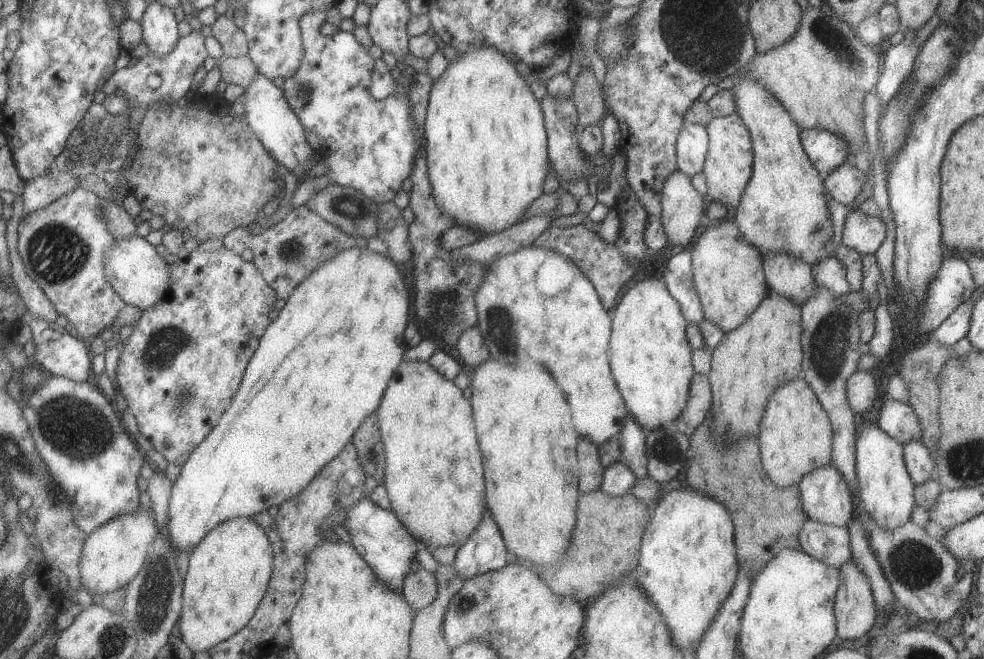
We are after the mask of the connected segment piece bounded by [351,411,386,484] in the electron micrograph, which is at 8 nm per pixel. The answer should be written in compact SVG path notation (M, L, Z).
M374 411L360 424L351 442L357 448L364 472L381 484L384 480L386 455L378 423L377 411Z

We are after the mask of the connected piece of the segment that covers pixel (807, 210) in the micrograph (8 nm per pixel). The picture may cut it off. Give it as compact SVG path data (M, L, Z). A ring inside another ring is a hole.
M745 70L742 78L738 80L738 84L732 88L732 92L734 92L734 100L736 100L736 113L744 120L754 148L752 176L740 198L740 204L736 208L735 222L738 225L738 230L748 241L748 244L753 244L761 255L768 254L768 252L784 252L788 256L804 260L811 266L823 258L832 257L835 250L834 228L825 198L827 190L819 172L812 166L812 162L802 146L802 129L782 106L782 103L774 98L764 86L760 86L758 80L752 80L750 76L746 76Z

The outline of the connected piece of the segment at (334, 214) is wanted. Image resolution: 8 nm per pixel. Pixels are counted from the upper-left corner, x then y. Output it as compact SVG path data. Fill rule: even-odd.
M326 186L305 205L350 236L378 237L379 205L354 188Z

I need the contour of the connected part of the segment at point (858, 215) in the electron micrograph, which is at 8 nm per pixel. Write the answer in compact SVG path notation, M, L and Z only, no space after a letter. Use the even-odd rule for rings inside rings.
M849 208L842 230L846 249L854 249L861 256L875 254L886 238L886 223L878 216L866 216L859 209Z

